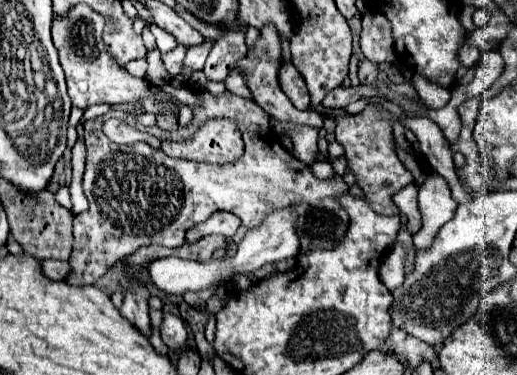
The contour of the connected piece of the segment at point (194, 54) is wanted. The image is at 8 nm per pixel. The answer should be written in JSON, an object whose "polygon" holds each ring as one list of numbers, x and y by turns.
{"polygon":[[208,41,208,45,200,45,200,47,188,49,186,51,186,57,184,57,182,75,188,77,188,71,200,71,204,67,204,61,206,61,210,49,212,49,212,41]]}

